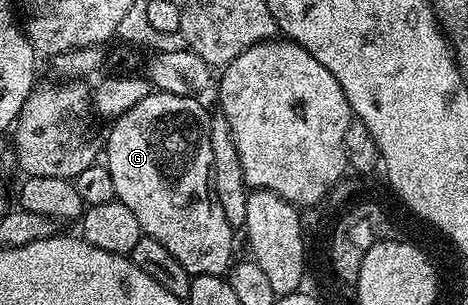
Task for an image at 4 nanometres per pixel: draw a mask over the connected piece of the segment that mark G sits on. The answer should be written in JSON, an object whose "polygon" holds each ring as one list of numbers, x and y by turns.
{"polygon":[[151,92,134,104,125,114,111,124,112,131,106,134,106,165,114,179,116,201,126,204,138,220,141,231,147,237,158,240,182,268,193,276,198,274,223,275,233,265,232,234,234,227,226,220,222,204,212,188,212,153,210,152,209,111,204,111,199,97,170,95]]}

